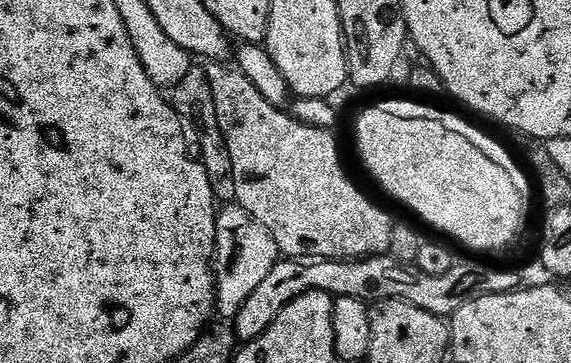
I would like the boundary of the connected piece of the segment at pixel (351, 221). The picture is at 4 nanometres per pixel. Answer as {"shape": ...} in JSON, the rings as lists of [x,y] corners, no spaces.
{"shape":[[[211,61],[206,64],[205,70],[209,89],[213,93],[213,105],[217,113],[217,125],[220,133],[223,134],[225,145],[229,149],[229,157],[233,161],[233,181],[237,181],[237,197],[235,203],[244,207],[254,219],[273,237],[280,256],[288,259],[361,259],[373,255],[385,255],[389,252],[389,241],[393,241],[393,229],[396,227],[396,220],[391,220],[391,215],[383,207],[378,207],[353,180],[347,176],[343,168],[343,159],[339,156],[339,143],[335,140],[335,131],[326,127],[310,127],[301,121],[297,121],[294,115],[288,113],[284,108],[269,105],[261,93],[253,86],[253,81],[245,77],[238,69],[231,65],[224,65],[219,61]]]}

